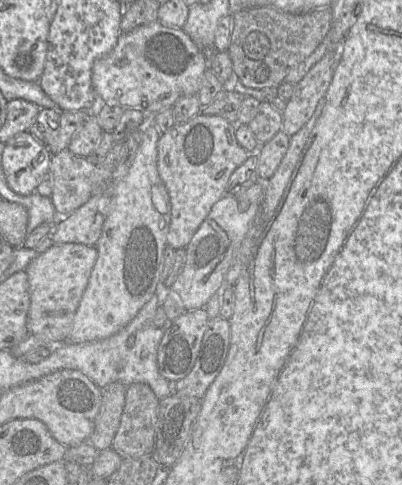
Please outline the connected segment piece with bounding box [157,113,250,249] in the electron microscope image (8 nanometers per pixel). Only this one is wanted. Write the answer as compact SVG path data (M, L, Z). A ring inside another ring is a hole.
M200 113L160 136L157 169L170 198L167 243L172 248L186 248L212 206L227 192L231 174L250 156L238 143L235 127L222 116Z

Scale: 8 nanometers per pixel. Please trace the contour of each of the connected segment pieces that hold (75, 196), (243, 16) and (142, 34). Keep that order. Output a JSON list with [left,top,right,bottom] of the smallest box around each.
[[47,150,95,218],[228,6,331,89],[92,22,207,113]]

